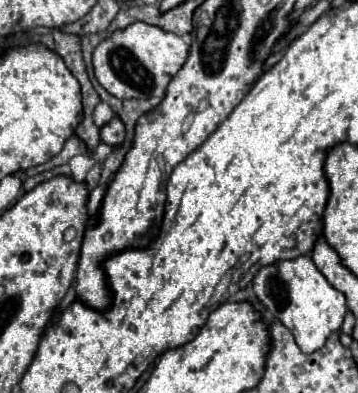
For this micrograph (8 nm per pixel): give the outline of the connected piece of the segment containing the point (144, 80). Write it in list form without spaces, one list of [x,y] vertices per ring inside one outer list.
[[[136,21],[124,29],[116,29],[110,37],[98,43],[92,53],[92,65],[98,83],[118,99],[162,99],[168,81],[184,65],[186,57],[188,45],[182,41],[182,37],[156,25]]]

